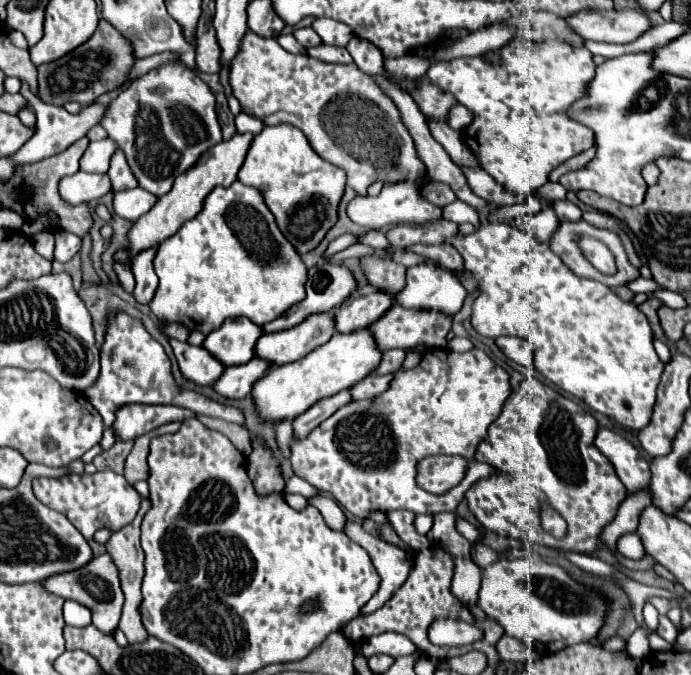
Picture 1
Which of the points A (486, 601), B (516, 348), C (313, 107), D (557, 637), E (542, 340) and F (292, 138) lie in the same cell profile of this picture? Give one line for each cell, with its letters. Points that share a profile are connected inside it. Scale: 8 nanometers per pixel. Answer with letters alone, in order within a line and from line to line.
A D
B
C
E
F

